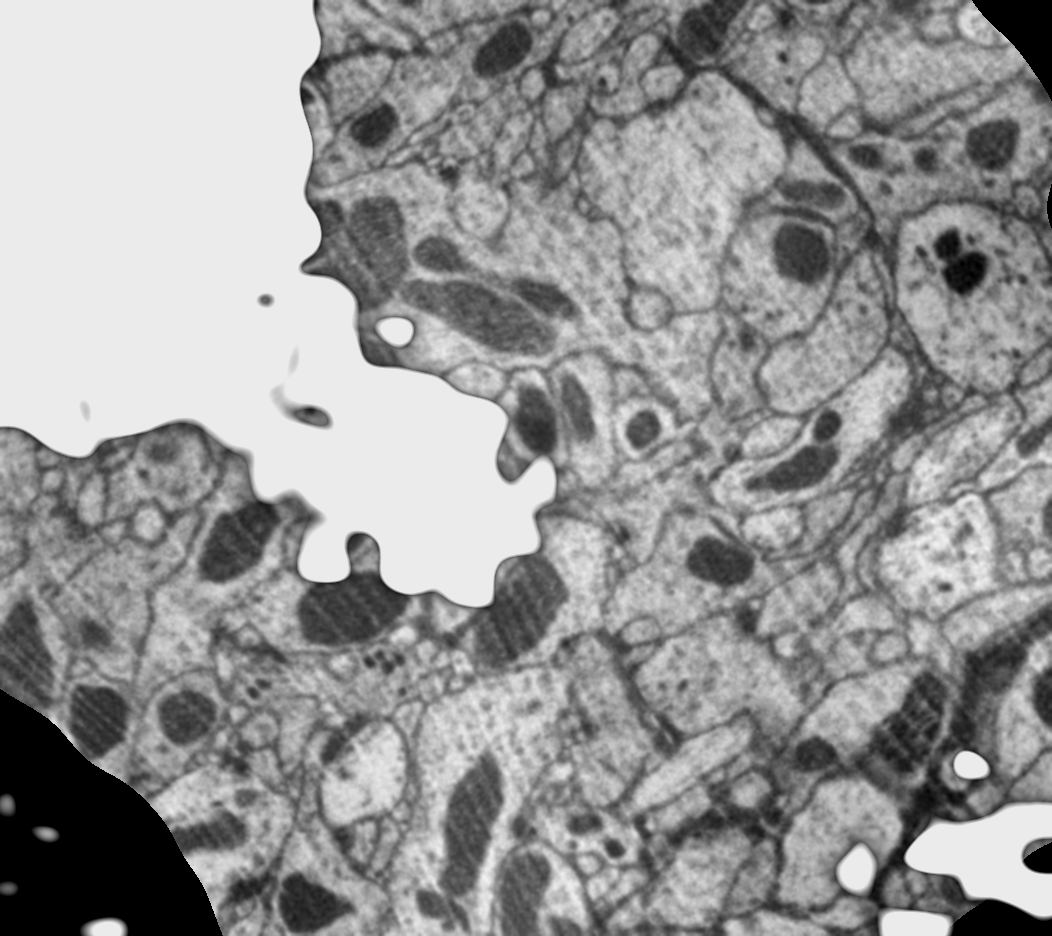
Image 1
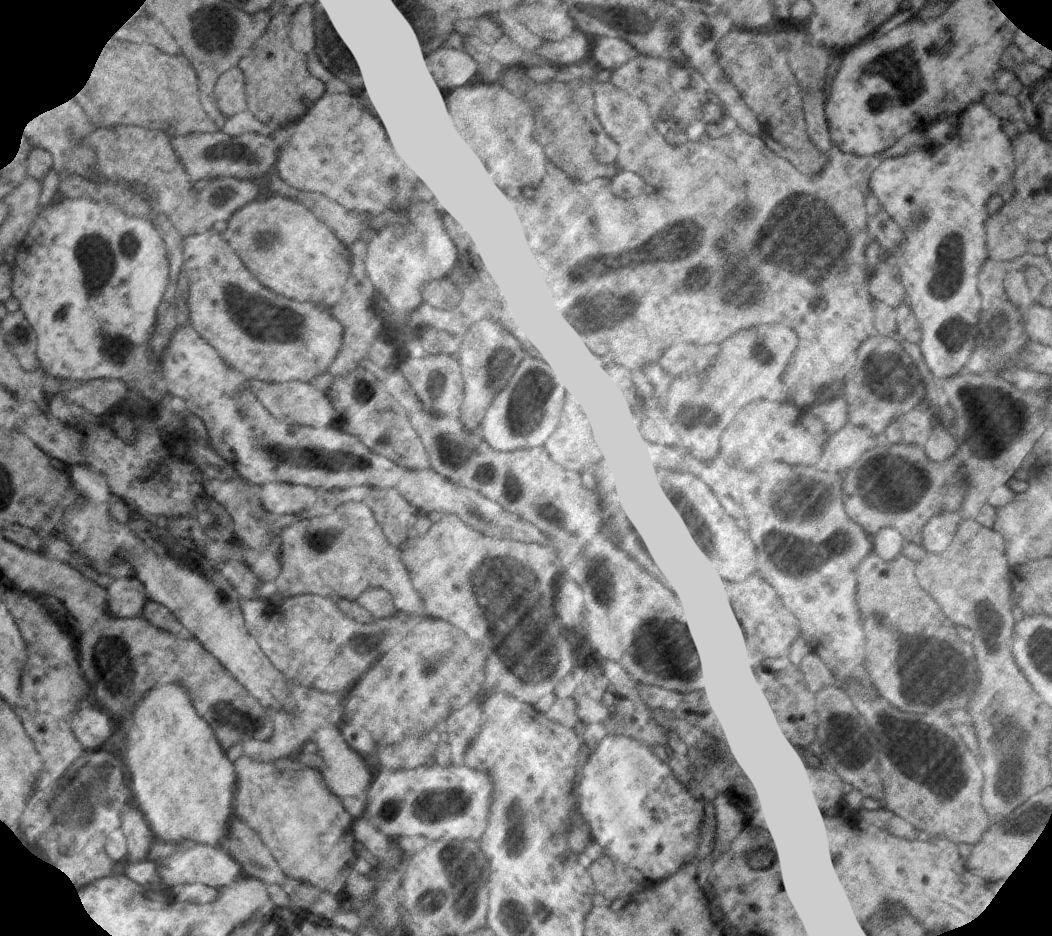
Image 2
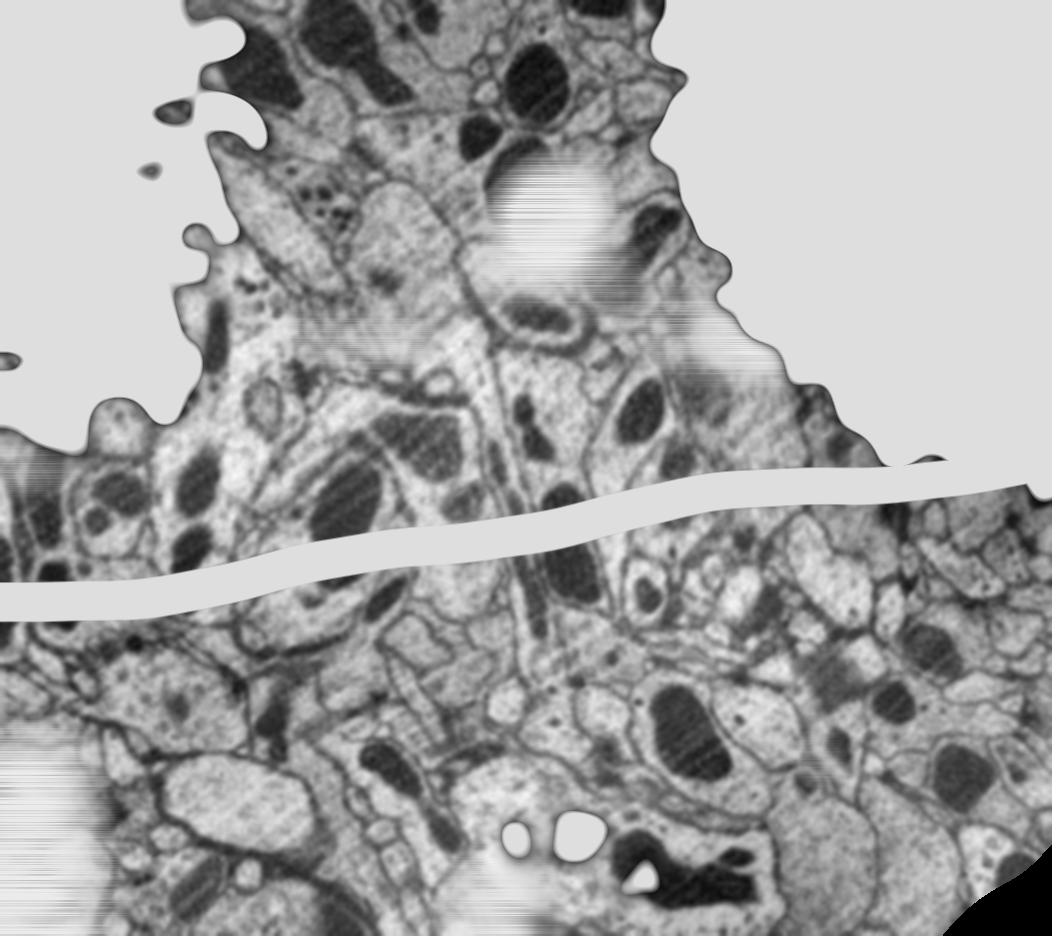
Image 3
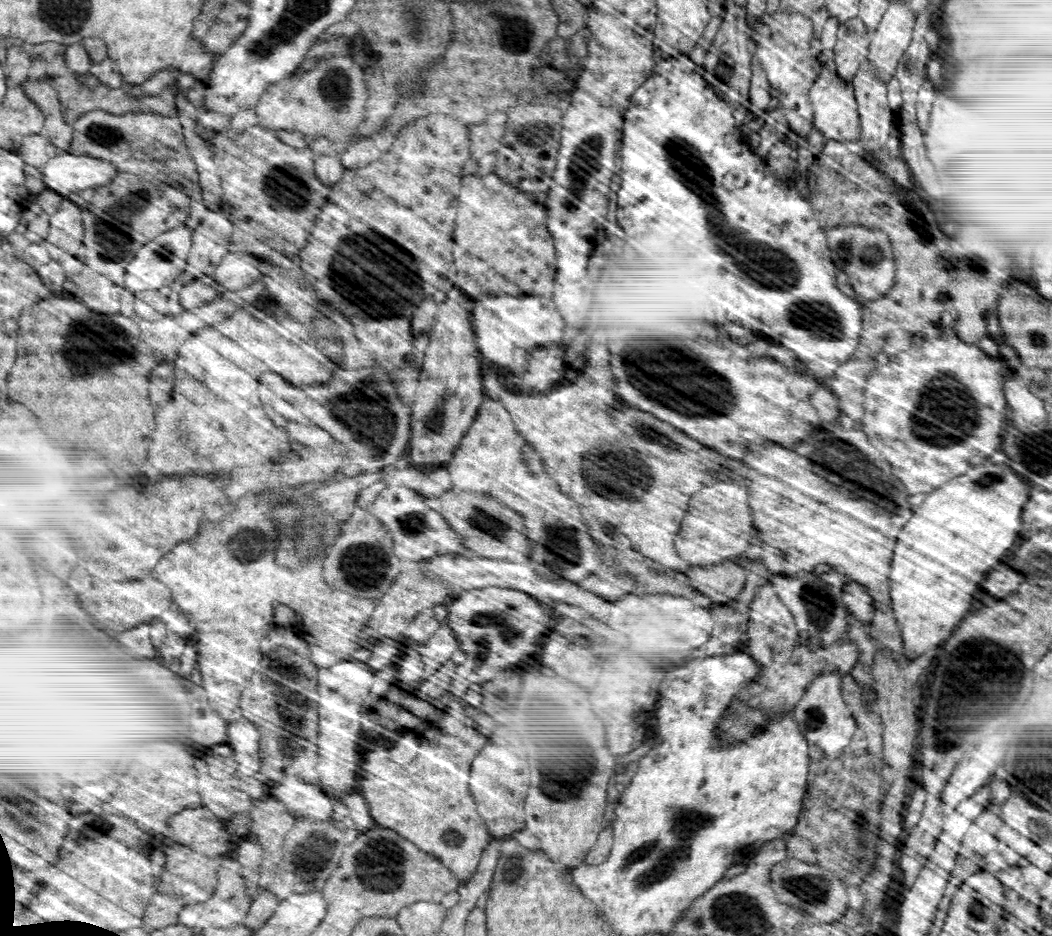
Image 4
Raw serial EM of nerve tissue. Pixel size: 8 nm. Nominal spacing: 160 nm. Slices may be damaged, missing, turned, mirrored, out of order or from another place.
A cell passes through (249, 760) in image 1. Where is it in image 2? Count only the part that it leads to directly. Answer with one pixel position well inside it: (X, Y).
(729, 818)

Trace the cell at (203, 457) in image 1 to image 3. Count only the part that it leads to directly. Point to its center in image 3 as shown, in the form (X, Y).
(539, 75)

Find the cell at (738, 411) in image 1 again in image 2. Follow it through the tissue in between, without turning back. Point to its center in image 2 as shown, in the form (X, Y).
(361, 326)

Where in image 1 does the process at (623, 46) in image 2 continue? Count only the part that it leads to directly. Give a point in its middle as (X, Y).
(533, 84)

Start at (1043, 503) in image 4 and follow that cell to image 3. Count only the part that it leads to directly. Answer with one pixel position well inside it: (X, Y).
(165, 837)

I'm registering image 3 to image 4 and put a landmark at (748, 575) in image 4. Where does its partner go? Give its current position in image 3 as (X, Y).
(434, 696)

